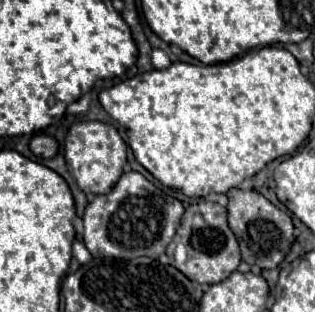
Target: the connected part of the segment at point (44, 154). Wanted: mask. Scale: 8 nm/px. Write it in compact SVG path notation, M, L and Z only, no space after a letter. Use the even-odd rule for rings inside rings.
M35 134L33 138L31 138L31 142L29 142L29 148L31 148L31 152L37 156L37 158L53 158L55 154L57 154L57 148L59 148L59 144L57 144L57 140L55 138L51 138L51 136L45 136L45 134Z

